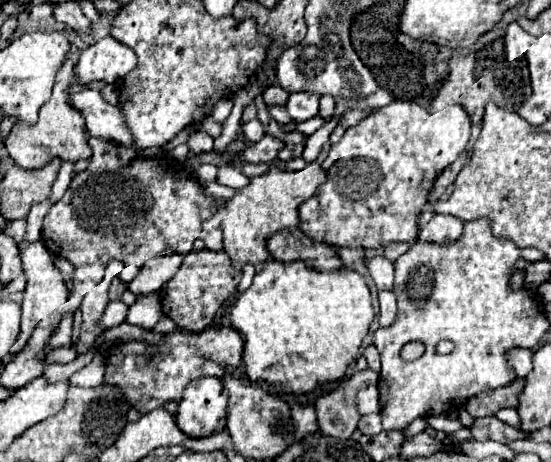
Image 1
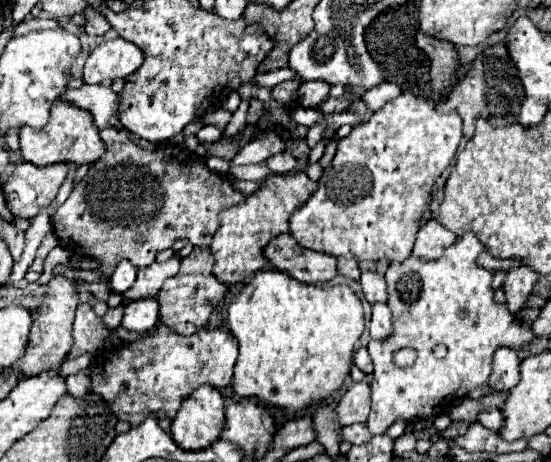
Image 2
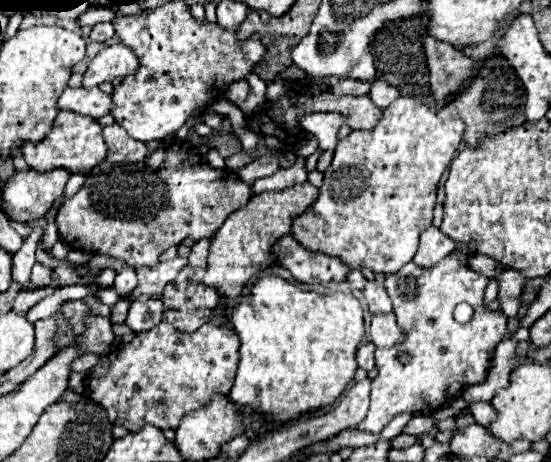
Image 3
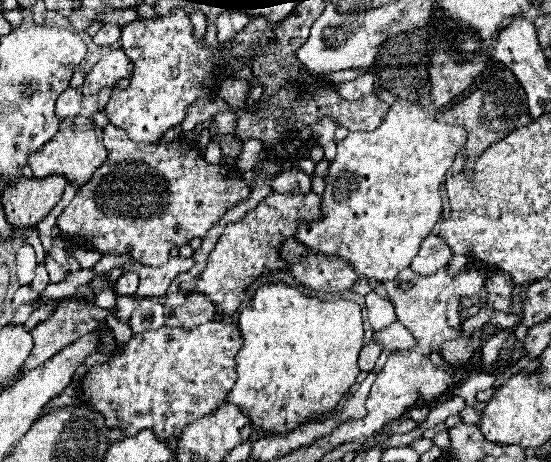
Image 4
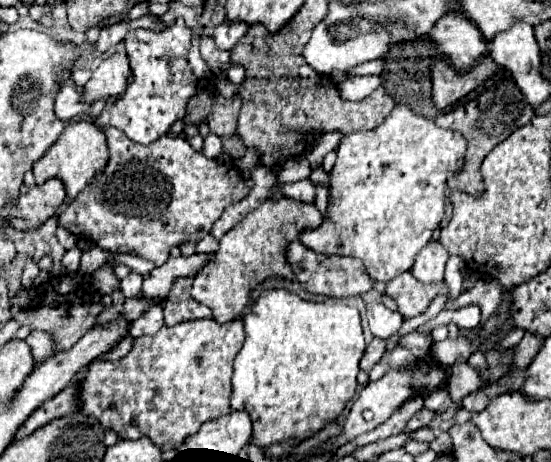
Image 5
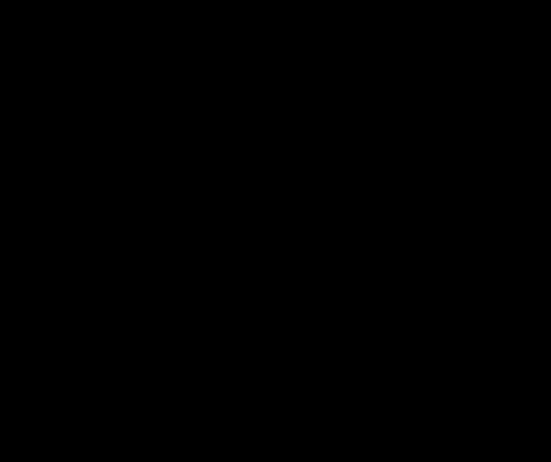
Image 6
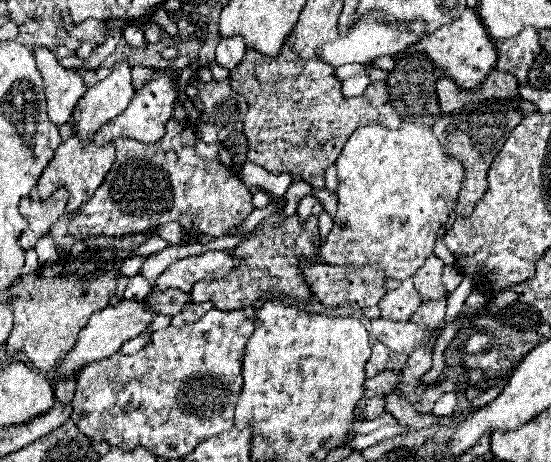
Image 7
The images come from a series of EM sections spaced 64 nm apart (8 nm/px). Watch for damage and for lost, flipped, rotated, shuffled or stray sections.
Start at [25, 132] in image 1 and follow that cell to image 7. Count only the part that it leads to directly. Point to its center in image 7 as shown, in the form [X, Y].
[81, 167]

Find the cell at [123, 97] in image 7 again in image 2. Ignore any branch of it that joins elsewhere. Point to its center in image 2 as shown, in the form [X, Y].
[118, 58]

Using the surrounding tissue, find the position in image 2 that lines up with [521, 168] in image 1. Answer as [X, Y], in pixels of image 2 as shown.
[512, 174]

